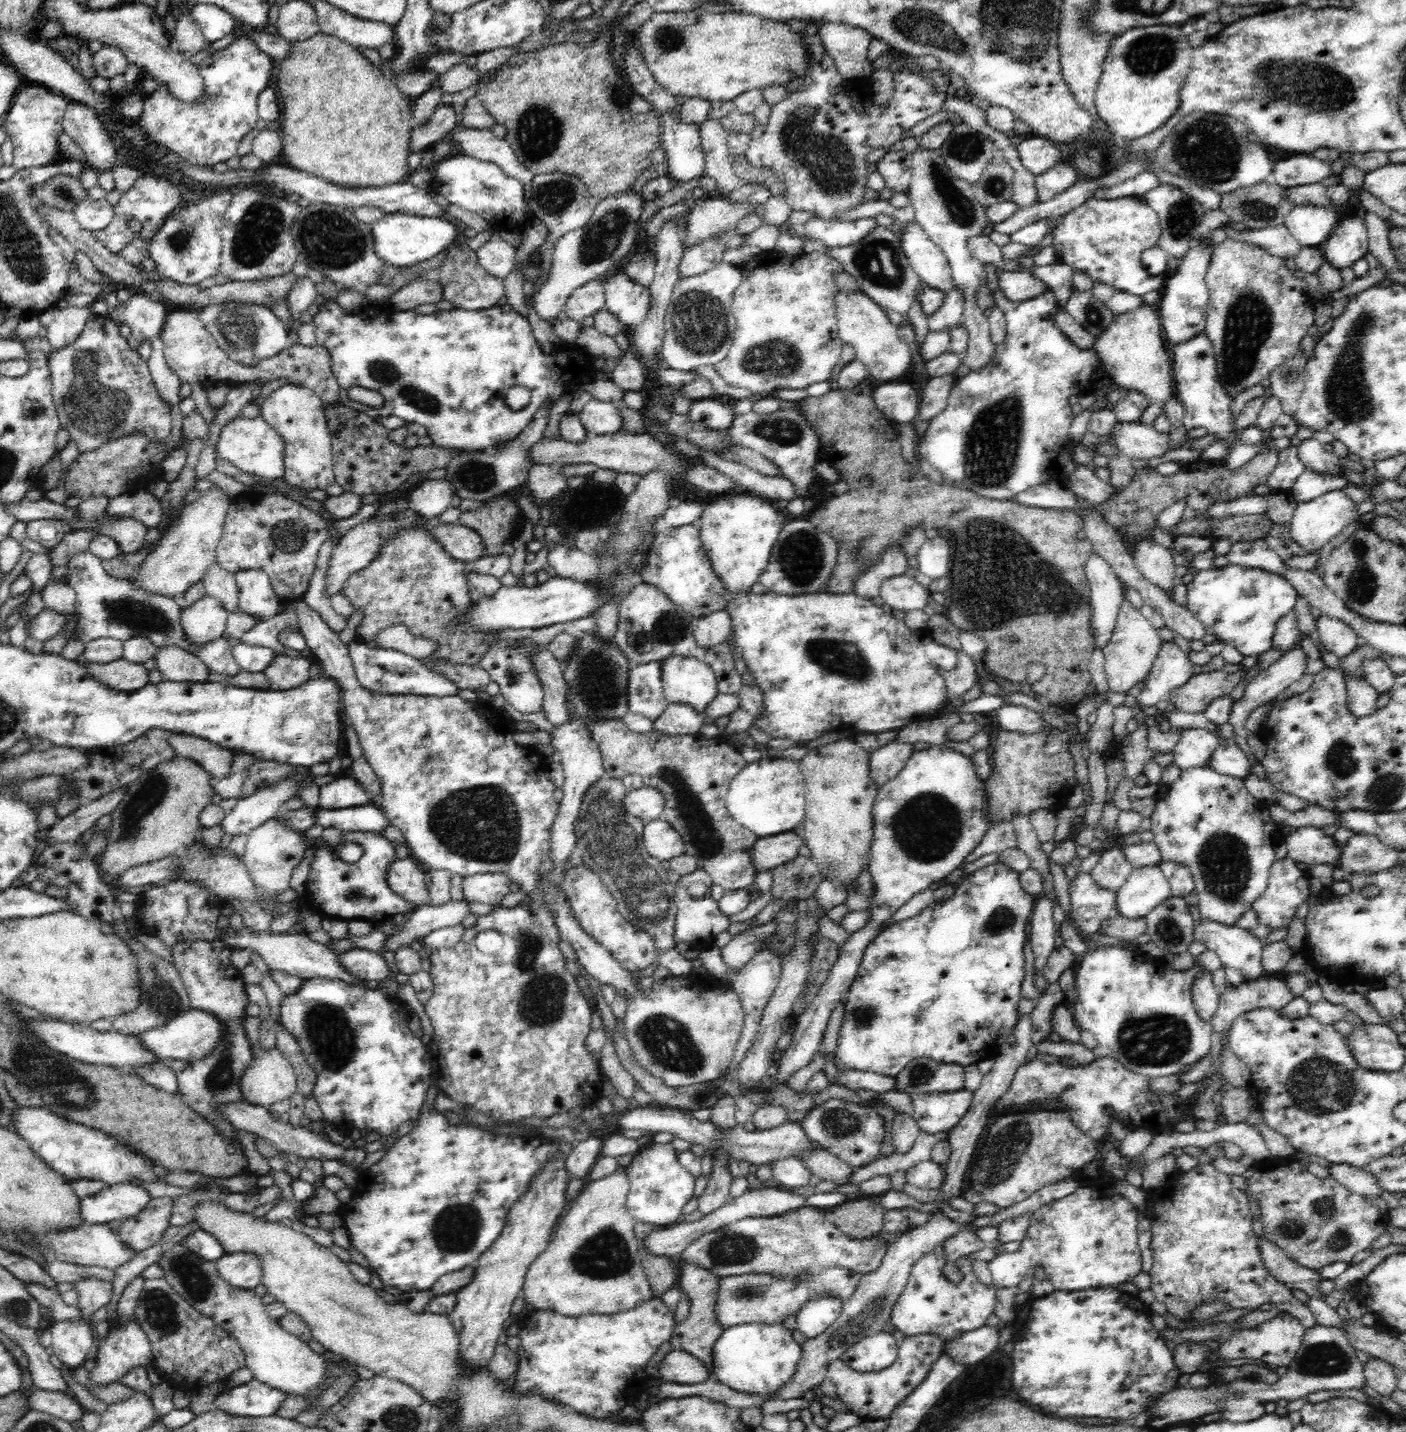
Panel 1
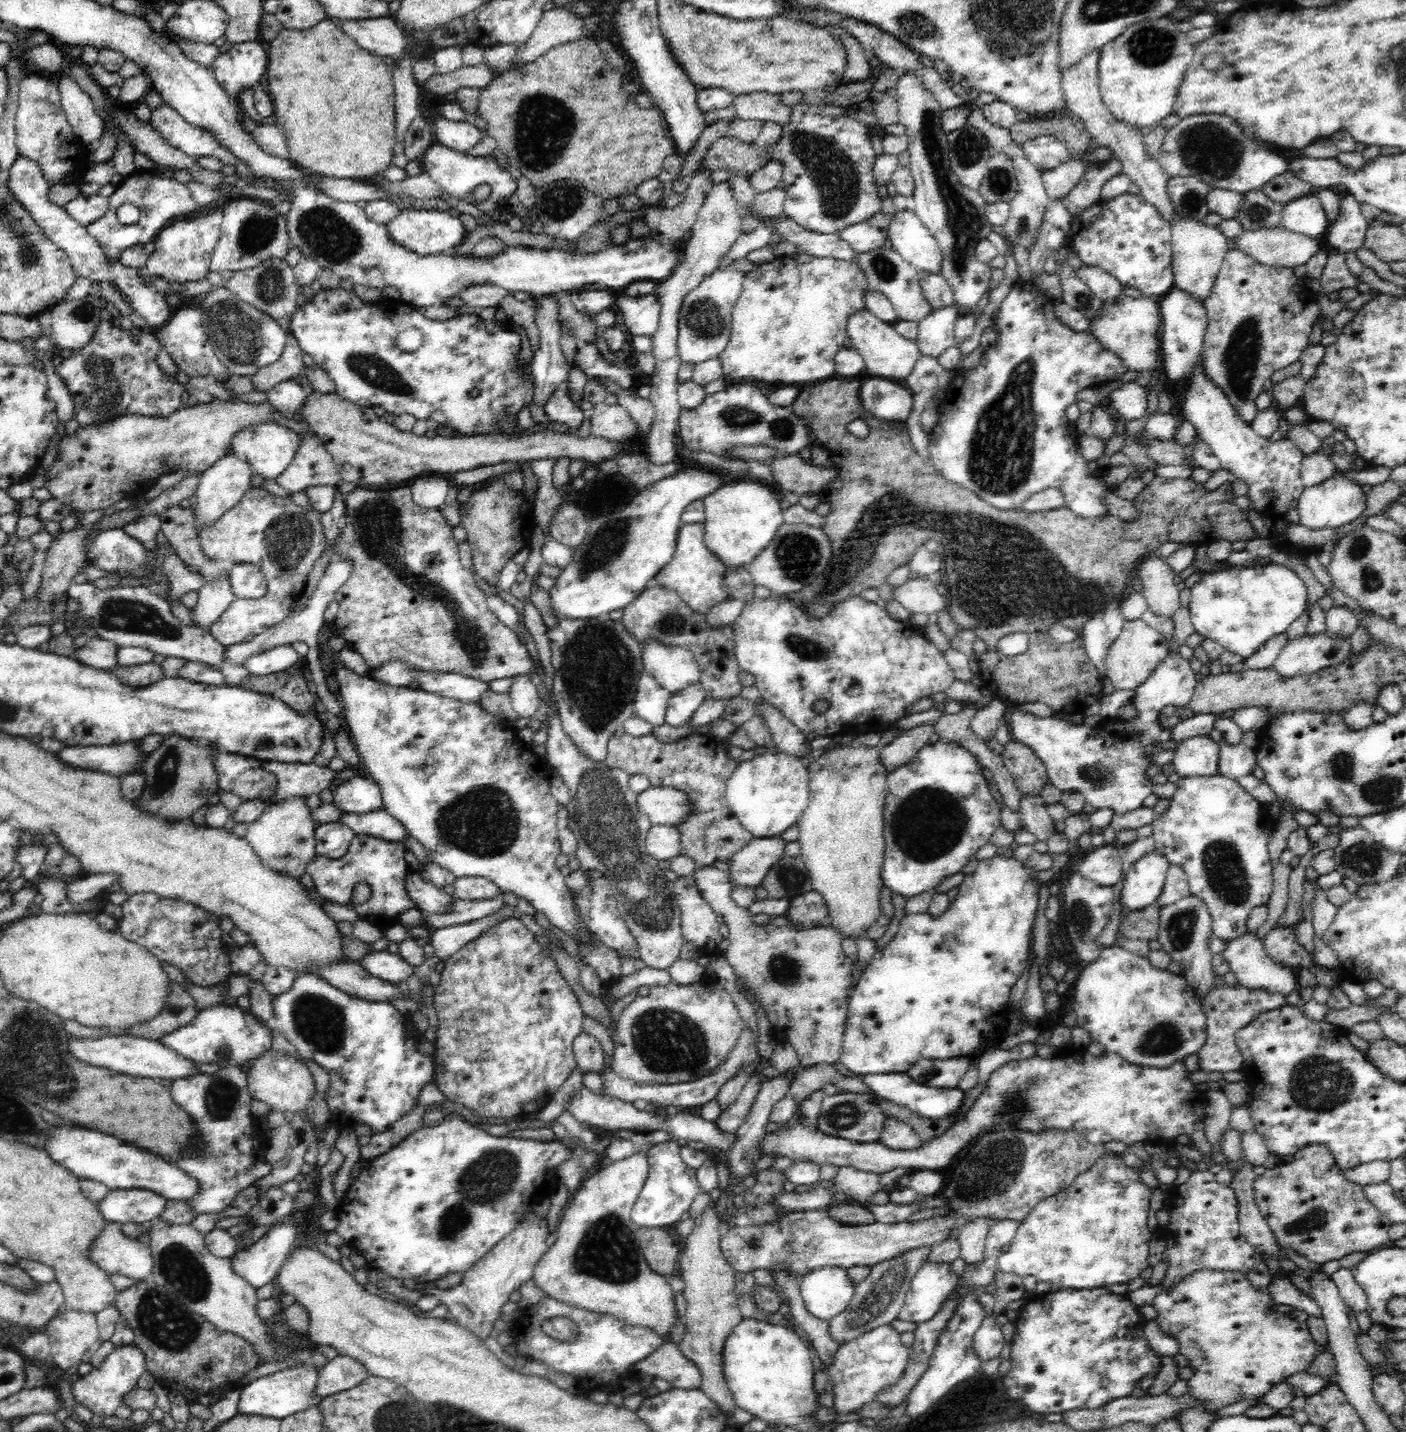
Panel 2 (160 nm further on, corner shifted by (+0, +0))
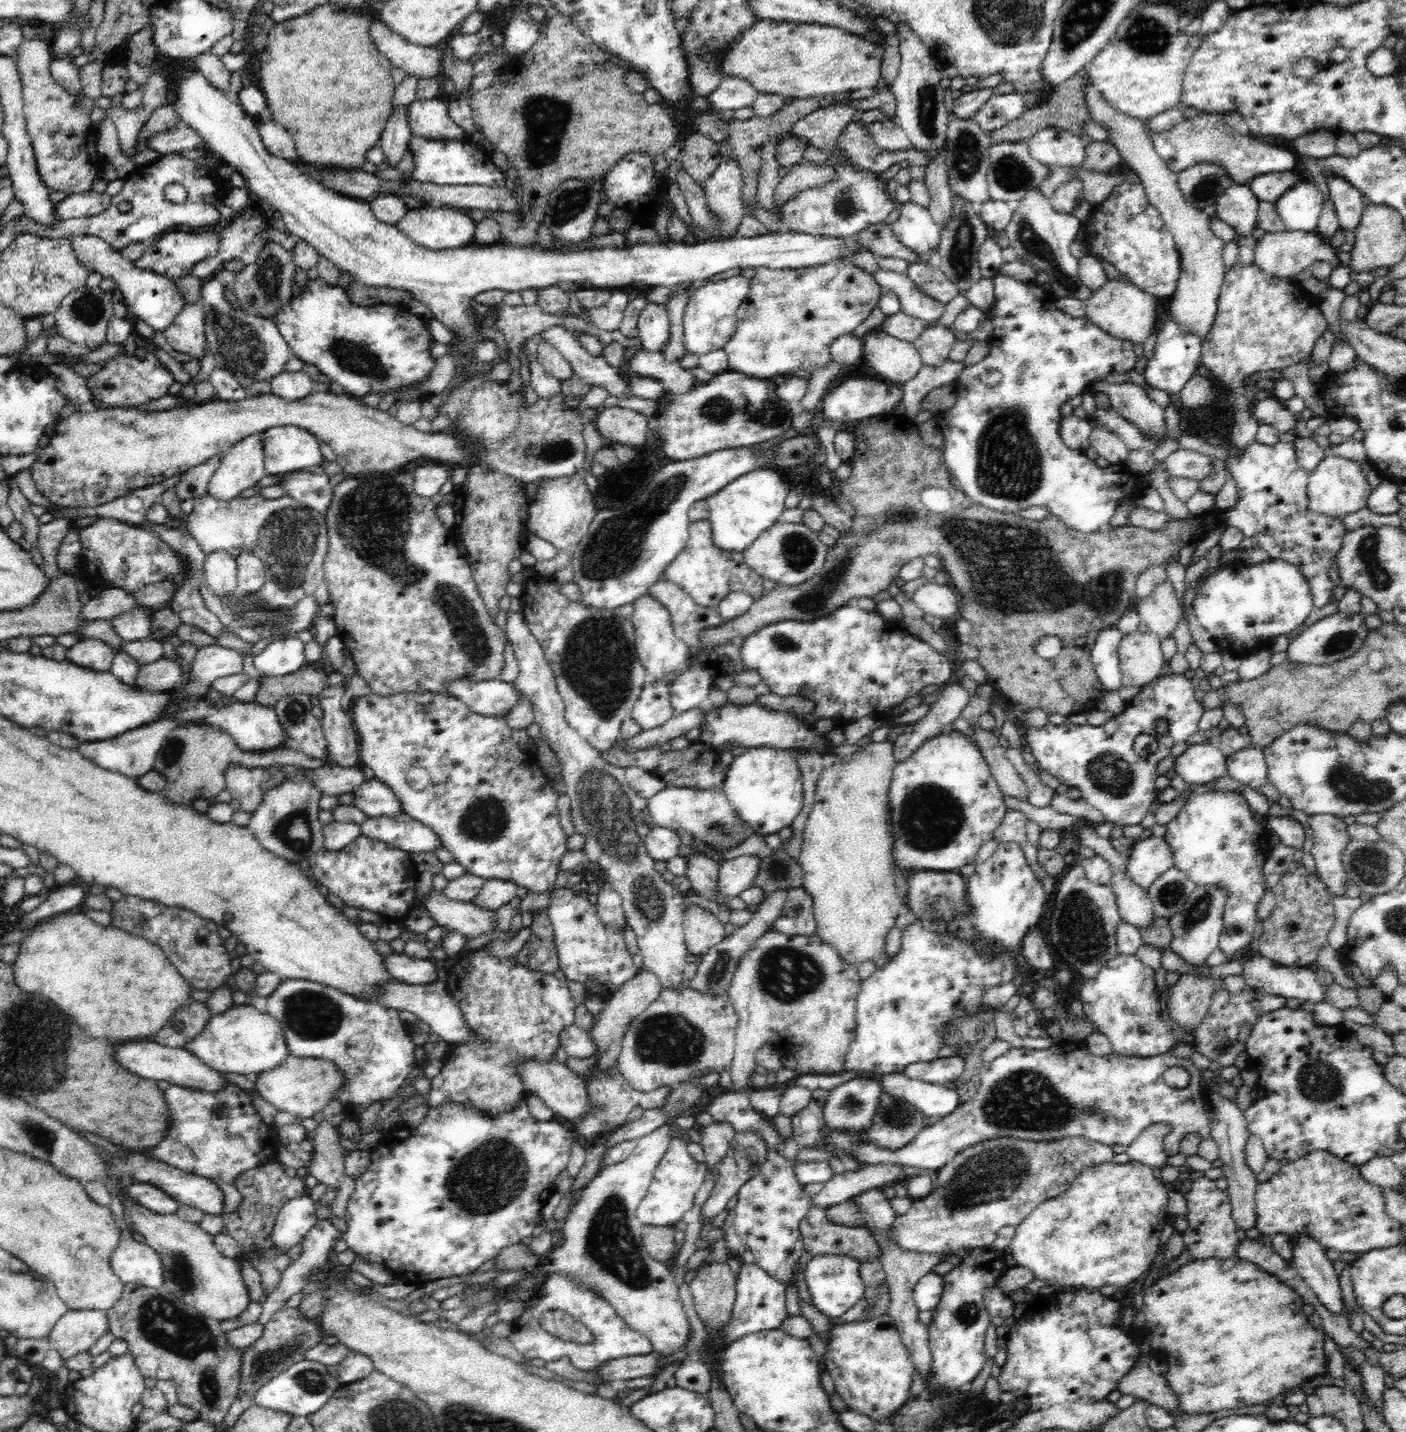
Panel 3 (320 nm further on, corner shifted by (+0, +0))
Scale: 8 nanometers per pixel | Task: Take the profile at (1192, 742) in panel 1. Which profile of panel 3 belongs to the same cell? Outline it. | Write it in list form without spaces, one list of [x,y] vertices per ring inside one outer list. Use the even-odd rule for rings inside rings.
[[[1216,742],[1193,744],[1171,765],[1189,785],[1206,785],[1226,774],[1226,755]]]

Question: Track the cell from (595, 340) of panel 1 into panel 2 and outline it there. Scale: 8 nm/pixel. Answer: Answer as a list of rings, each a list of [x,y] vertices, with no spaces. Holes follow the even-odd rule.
[[[560,291],[552,293],[554,299],[558,299],[558,315],[560,321],[563,321],[572,331],[574,337],[579,343],[595,342],[598,324],[596,319],[590,315],[583,314],[574,308],[571,302],[571,291]]]

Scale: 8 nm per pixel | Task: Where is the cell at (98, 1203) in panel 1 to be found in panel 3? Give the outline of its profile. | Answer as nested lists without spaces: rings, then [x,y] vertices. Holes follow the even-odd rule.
[[[132,1183],[128,1187],[128,1201],[132,1199],[132,1201],[136,1201],[136,1203],[160,1214],[174,1214],[180,1204],[178,1201],[174,1200],[174,1198],[170,1197],[170,1195],[166,1194],[162,1189],[150,1184],[150,1183]]]

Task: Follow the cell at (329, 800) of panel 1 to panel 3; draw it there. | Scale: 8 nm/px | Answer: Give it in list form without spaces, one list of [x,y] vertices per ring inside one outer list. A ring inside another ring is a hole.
[[[376,778],[366,780],[352,794],[354,796],[352,805],[362,810],[368,817],[394,817],[403,814],[400,800],[384,782]]]

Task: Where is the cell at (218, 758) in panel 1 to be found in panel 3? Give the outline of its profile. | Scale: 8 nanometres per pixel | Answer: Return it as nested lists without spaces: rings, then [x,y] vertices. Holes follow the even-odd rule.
[[[241,764],[230,765],[224,770],[226,789],[232,794],[233,800],[240,804],[240,809],[246,813],[254,813],[268,790],[280,786],[285,779],[285,773],[278,765],[264,768],[247,768]]]

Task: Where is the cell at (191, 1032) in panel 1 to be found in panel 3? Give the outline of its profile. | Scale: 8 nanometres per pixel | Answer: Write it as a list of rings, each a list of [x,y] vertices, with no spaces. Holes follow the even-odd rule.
[[[233,1005],[222,1012],[222,1014],[214,1014],[211,1016],[208,1024],[204,1026],[204,1030],[192,1038],[184,1048],[188,1049],[193,1056],[200,1058],[207,1066],[212,1067],[221,1073],[230,1074],[260,1074],[266,1070],[272,1070],[281,1066],[289,1056],[288,1045],[284,1038],[282,1025],[275,1018],[272,1018],[269,1013],[262,1013],[252,1005]]]

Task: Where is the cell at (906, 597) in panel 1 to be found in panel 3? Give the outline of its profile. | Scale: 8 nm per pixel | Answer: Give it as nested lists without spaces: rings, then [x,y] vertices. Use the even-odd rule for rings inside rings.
[[[934,581],[920,584],[913,595],[912,602],[924,613],[944,621],[952,622],[960,612],[960,595],[951,584],[940,586]]]

